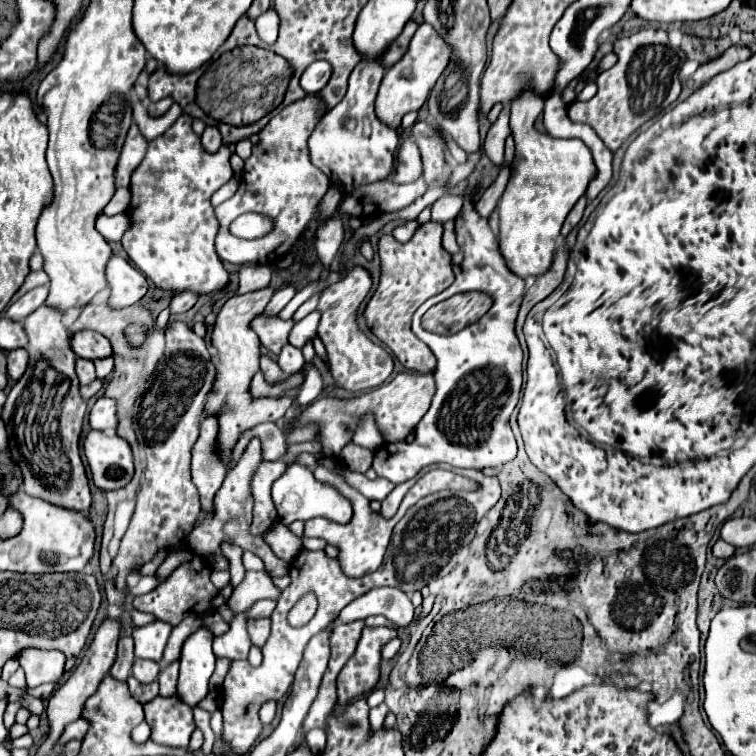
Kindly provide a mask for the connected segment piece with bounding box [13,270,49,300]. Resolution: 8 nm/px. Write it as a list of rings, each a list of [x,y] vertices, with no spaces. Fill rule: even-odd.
[[[37,270],[37,272],[31,272],[29,276],[27,276],[27,280],[25,280],[25,284],[17,290],[17,296],[13,298],[13,300],[17,300],[17,298],[21,298],[25,292],[29,292],[31,288],[37,288],[37,286],[47,286],[49,284],[49,276],[47,276],[47,272],[45,270]]]

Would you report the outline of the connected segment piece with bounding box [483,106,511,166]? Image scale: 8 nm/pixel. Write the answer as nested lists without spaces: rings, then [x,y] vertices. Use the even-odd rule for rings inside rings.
[[[503,106],[497,122],[491,126],[491,130],[487,132],[487,138],[483,142],[487,156],[491,158],[493,164],[501,166],[503,162],[503,148],[505,148],[505,140],[511,134],[511,126],[509,126],[509,106]]]

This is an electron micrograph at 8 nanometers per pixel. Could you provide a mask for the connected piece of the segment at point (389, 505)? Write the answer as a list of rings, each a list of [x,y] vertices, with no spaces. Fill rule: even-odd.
[[[411,478],[411,480],[407,480],[407,482],[395,486],[395,490],[381,502],[381,516],[383,516],[383,518],[393,518],[393,516],[397,514],[403,496],[407,494],[407,490],[409,490],[415,482],[417,482],[417,478]]]

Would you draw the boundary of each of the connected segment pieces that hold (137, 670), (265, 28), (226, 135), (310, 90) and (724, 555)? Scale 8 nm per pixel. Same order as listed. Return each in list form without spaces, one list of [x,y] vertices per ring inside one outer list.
[[[135,660],[135,664],[133,664],[133,676],[143,684],[151,684],[153,680],[157,680],[159,672],[161,672],[161,666],[159,666],[159,662],[153,662],[153,660],[151,662]]]
[[[267,10],[263,16],[257,18],[257,32],[259,38],[267,44],[275,44],[277,42],[277,28],[279,28],[279,16],[275,10]]]
[[[261,118],[261,120],[257,120],[257,122],[253,122],[251,126],[241,126],[241,128],[223,126],[223,128],[225,128],[225,130],[221,130],[221,132],[223,132],[223,142],[225,142],[225,140],[227,140],[227,144],[231,144],[231,142],[239,142],[239,140],[247,138],[249,134],[259,132],[263,126],[265,126],[265,120],[263,120],[263,118]]]
[[[313,62],[301,76],[301,88],[307,94],[317,94],[321,92],[331,78],[331,66],[327,62]]]
[[[717,540],[717,542],[715,542],[715,546],[713,546],[713,556],[715,556],[715,558],[727,560],[727,558],[731,558],[733,554],[735,554],[735,548],[733,548],[731,544],[727,544],[727,542],[723,542],[723,540]]]

